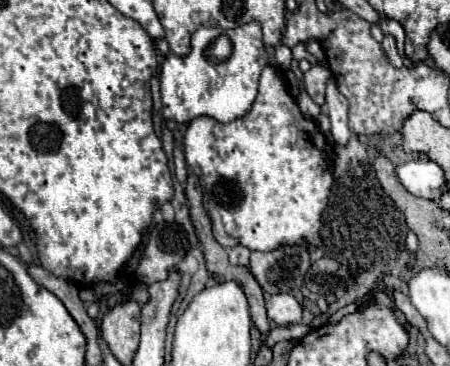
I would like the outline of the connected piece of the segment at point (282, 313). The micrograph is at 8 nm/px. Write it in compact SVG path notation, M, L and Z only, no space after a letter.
M275 294L267 300L267 316L275 326L291 326L301 320L301 306L293 294Z

